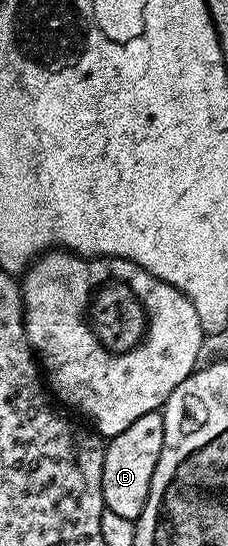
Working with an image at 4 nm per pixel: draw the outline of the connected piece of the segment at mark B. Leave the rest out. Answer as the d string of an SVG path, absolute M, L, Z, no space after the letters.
M164 412L139 415L127 431L108 438L103 459L103 499L106 510L122 519L136 523L147 507L151 491L151 475L155 475L155 463L159 463L159 451L163 451Z

